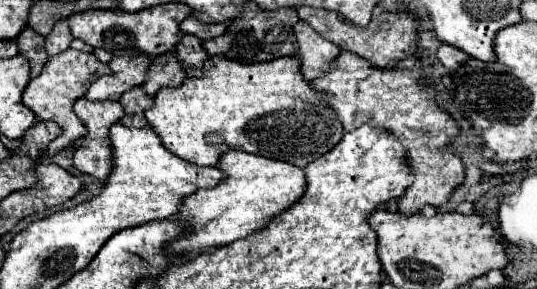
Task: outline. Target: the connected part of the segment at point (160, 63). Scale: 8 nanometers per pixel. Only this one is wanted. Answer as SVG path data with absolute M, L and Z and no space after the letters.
M163 54L157 56L147 72L147 82L143 84L143 90L149 96L155 96L161 88L177 88L181 86L189 76L185 74L183 66L179 64L175 54Z

